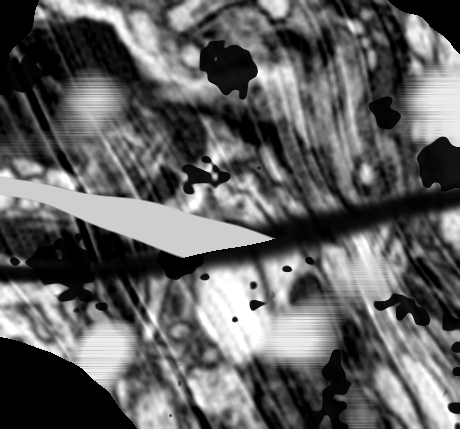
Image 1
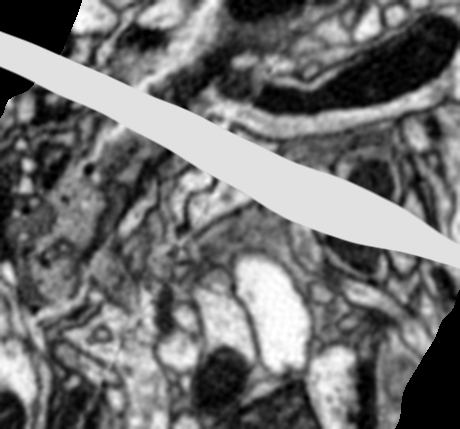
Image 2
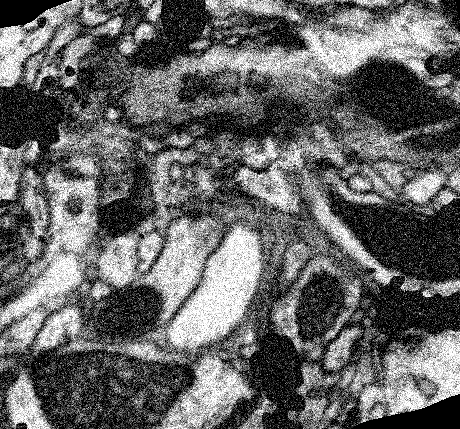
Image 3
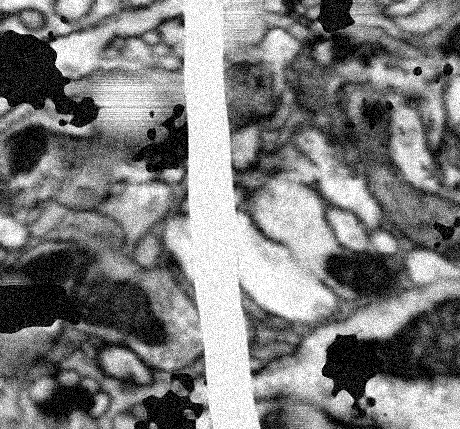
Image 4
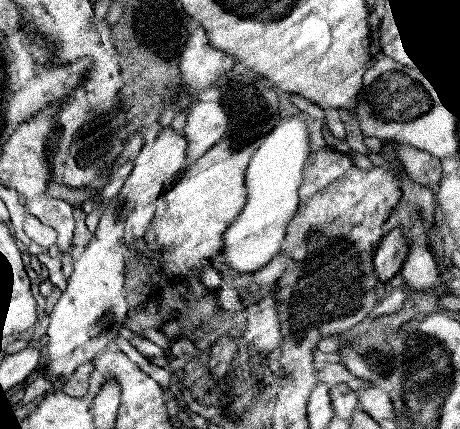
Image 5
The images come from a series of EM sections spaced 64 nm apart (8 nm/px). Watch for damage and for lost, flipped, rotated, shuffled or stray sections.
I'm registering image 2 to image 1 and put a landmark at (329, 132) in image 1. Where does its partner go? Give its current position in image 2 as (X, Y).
(77, 203)

